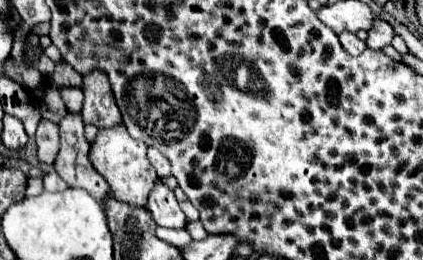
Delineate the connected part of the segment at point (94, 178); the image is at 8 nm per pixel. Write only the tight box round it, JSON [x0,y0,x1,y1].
[55,113,111,205]

